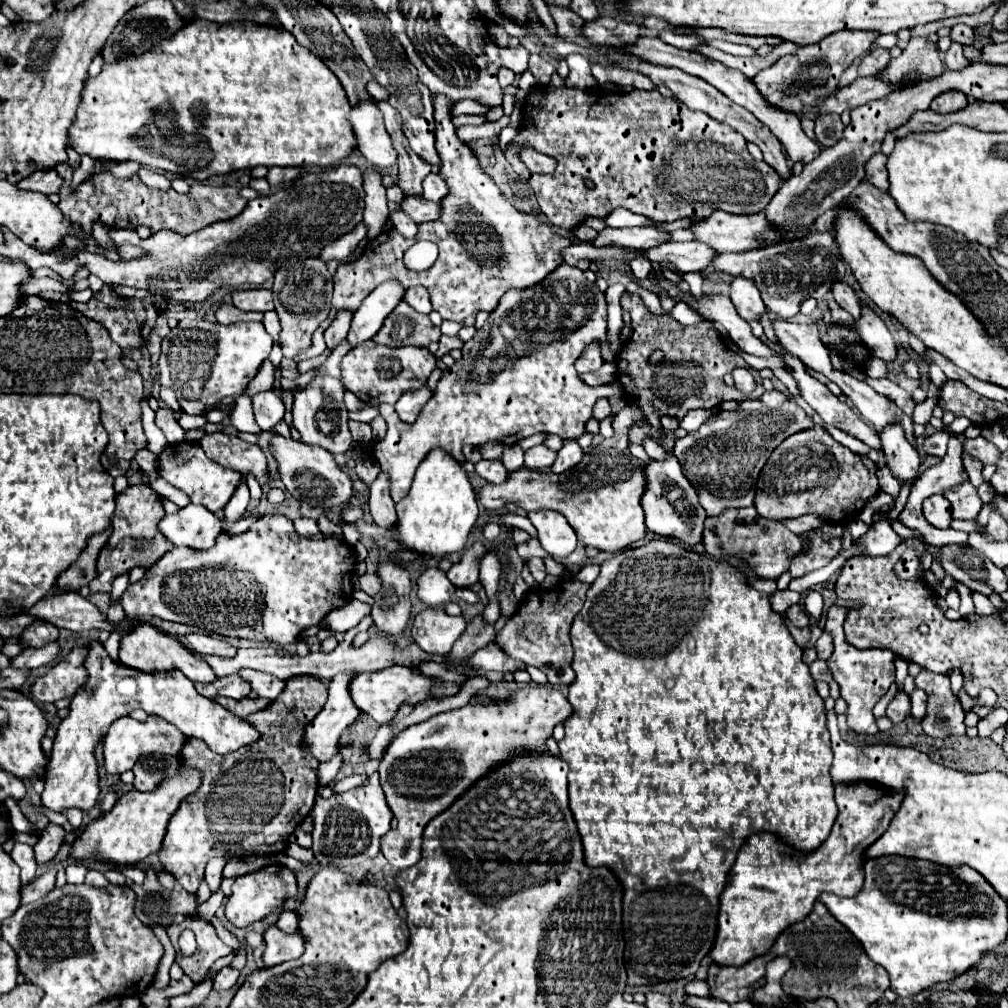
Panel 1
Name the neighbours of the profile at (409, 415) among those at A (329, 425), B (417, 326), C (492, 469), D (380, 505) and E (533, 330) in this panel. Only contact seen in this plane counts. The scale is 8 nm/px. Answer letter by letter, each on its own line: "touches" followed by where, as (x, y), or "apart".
A: apart
B: apart
C: apart
D: apart
E: touches (417, 415)

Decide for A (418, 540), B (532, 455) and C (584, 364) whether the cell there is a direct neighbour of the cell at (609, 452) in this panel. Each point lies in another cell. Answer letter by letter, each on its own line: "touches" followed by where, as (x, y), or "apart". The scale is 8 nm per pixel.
A: touches (476, 498)
B: touches (531, 469)
C: apart

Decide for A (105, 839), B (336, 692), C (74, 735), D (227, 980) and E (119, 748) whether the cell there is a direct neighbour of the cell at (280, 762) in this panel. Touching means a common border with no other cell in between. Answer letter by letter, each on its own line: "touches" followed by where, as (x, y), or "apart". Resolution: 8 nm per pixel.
A: touches (181, 801)
B: touches (308, 724)
C: touches (234, 750)
D: apart
E: touches (183, 746)

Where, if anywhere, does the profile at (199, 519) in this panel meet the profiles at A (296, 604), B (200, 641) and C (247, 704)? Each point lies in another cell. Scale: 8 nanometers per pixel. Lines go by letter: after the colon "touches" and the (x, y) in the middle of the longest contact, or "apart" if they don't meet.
A: touches (200, 549)
B: apart
C: apart

